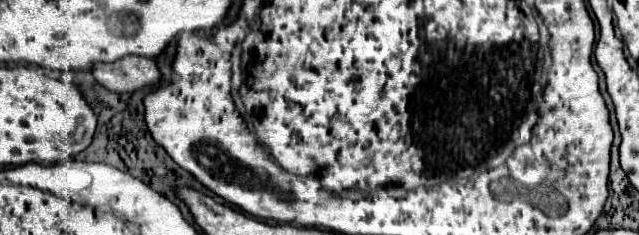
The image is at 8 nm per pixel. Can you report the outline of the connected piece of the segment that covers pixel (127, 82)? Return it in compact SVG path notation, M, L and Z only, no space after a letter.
M123 57L111 65L95 65L93 75L113 93L133 93L161 81L157 63L145 57Z

